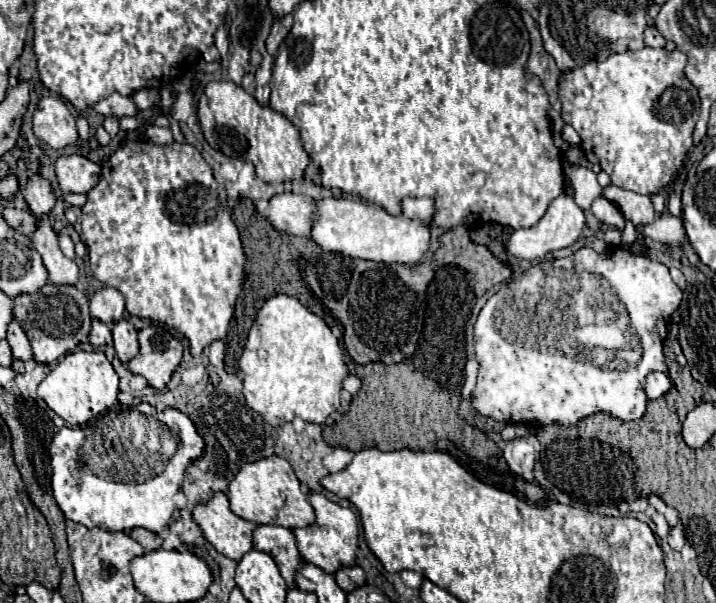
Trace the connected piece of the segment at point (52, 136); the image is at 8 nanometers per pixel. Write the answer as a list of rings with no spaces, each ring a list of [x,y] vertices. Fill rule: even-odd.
[[[44,97],[32,117],[34,135],[52,149],[74,145],[78,139],[76,119],[58,97]]]

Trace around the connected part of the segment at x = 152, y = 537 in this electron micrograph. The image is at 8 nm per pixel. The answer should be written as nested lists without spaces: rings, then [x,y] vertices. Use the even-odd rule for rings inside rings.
[[[142,527],[132,529],[132,531],[130,531],[130,537],[136,539],[136,541],[144,547],[144,551],[156,551],[156,549],[160,549],[160,545],[162,545],[162,537],[160,537],[158,533],[152,533],[152,531],[142,529]]]

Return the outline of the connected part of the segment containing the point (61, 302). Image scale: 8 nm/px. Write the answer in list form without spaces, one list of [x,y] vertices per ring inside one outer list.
[[[46,283],[40,291],[14,299],[14,319],[30,339],[34,359],[48,365],[72,351],[78,343],[86,341],[92,317],[88,311],[88,297],[82,291],[72,285]]]

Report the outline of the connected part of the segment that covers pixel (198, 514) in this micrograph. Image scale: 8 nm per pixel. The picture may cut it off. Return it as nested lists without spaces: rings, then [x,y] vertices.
[[[214,493],[208,503],[194,505],[192,519],[214,549],[228,559],[240,561],[252,549],[252,527],[256,525],[234,515],[224,493]]]

